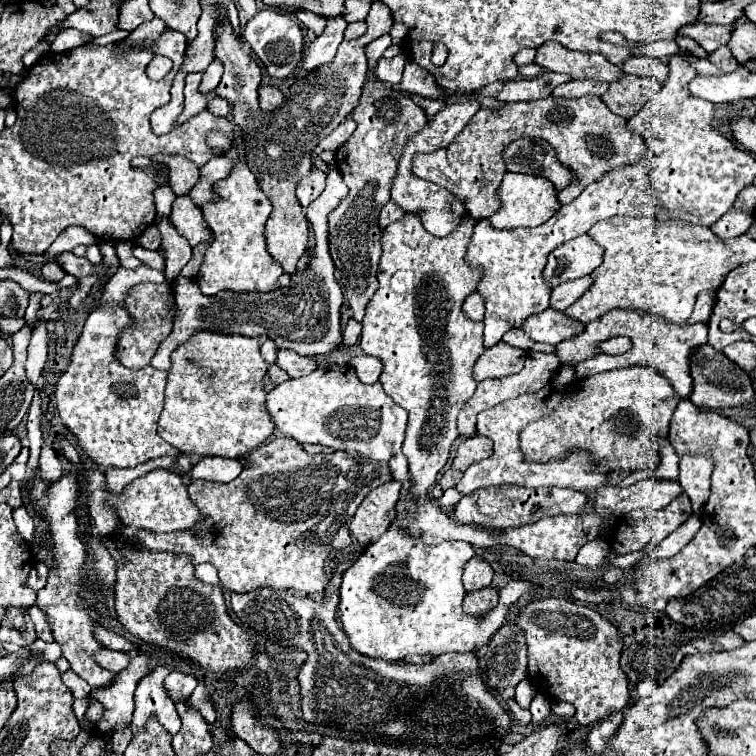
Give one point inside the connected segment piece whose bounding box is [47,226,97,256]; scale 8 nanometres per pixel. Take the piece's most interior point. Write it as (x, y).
(74, 235)

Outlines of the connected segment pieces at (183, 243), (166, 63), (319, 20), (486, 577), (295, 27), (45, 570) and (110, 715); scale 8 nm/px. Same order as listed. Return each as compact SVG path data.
M167 218L159 222L161 238L163 238L163 248L167 248L167 258L165 258L165 282L173 282L181 268L191 260L191 248L183 236L175 234L175 230L167 224Z
M154 56L154 60L150 62L150 68L147 68L147 75L150 79L161 80L171 70L173 63L164 56Z
M299 10L297 11L297 18L315 34L320 33L320 31L323 31L325 28L325 18L320 17L312 12Z
M473 556L463 568L463 586L467 592L487 588L493 578L493 568L481 556Z
M277 8L257 12L257 16L253 16L247 22L243 40L251 46L251 50L257 54L257 58L263 62L263 66L271 78L281 78L281 80L287 78L297 68L301 54L303 54L303 44L301 44L303 34L301 34L297 20Z
M35 562L33 568L31 568L31 572L29 572L29 576L27 576L27 580L25 580L25 584L27 584L31 590L39 592L39 590L45 586L47 576L49 576L49 566L43 564L43 562Z
M139 654L133 658L133 662L129 662L127 670L117 674L111 686L91 692L91 698L101 702L103 706L103 714L97 722L97 730L101 734L113 736L117 730L131 724L135 710L133 692L147 670L149 670L149 658L145 654Z

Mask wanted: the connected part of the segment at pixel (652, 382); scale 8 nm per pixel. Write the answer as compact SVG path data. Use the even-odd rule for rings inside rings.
M631 366L619 368L603 374L595 374L585 380L577 380L567 392L565 398L553 408L553 412L545 418L529 422L523 432L519 432L519 448L523 452L523 460L527 462L555 462L563 460L571 454L573 448L579 448L589 454L589 460L597 464L597 470L603 474L621 474L635 470L655 470L659 466L659 454L653 446L657 434L667 438L669 420L673 410L681 400L673 394L673 388L667 378L657 374L649 366Z

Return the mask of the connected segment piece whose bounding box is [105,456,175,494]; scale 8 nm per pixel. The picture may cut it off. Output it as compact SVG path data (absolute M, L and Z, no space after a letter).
M161 456L161 458L149 460L147 464L139 464L139 466L135 466L135 468L125 468L125 470L107 468L107 470L105 470L105 490L111 492L111 494L113 494L113 492L119 492L119 490L123 490L131 480L143 476L145 472L149 472L149 470L161 466L161 464L171 464L171 468L173 468L175 458L173 458L173 456L165 456L165 458L163 458L163 456Z

